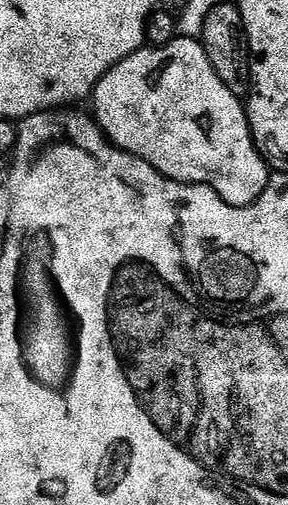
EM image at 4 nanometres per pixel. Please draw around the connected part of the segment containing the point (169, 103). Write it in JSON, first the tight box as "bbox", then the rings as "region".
{"bbox":[90,38,270,207],"region":[[[175,38],[161,47],[145,45],[107,71],[90,96],[94,118],[108,142],[146,161],[168,179],[201,183],[214,189],[222,201],[235,207],[248,207],[268,188],[270,164],[252,139],[245,104],[241,96],[230,93],[230,89],[222,85],[222,77],[214,73],[214,65],[210,65],[203,43]]]}

